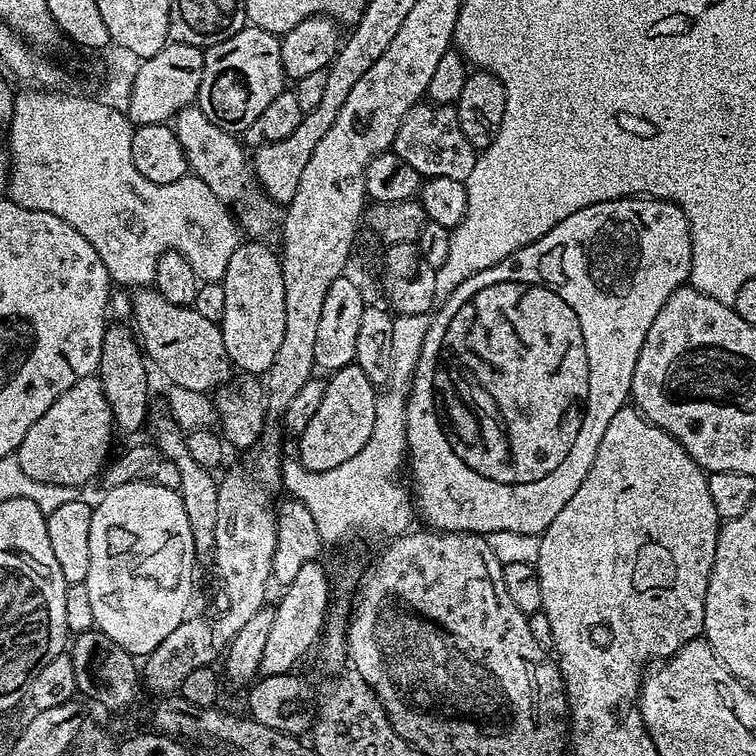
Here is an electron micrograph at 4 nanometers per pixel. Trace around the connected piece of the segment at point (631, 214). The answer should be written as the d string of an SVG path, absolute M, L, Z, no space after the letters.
M627 196L621 200L598 202L594 206L586 206L586 210L578 210L578 214L570 214L570 218L562 218L562 222L558 222L558 226L554 226L554 230L543 233L532 244L522 246L522 250L502 258L502 262L498 262L481 272L472 273L472 276L462 281L450 295L443 297L442 303L435 309L434 315L430 319L430 330L426 330L426 342L422 342L418 366L414 370L410 391L406 396L408 401L408 409L406 410L406 442L408 443L406 464L410 472L412 468L410 488L414 493L414 508L419 519L421 516L428 523L425 525L437 532L474 532L477 534L517 532L527 536L540 536L544 533L550 526L550 522L554 522L554 518L558 518L558 510L562 510L562 506L566 506L566 502L570 502L570 498L574 498L574 490L578 490L578 486L582 486L582 478L586 478L586 470L590 470L590 462L594 462L594 454L598 454L598 442L602 442L602 434L606 434L606 426L610 426L610 418L614 418L614 414L618 414L618 410L629 403L634 366L638 362L642 342L646 342L646 330L650 330L650 325L654 323L654 318L658 318L658 312L662 310L662 306L666 306L670 294L674 294L674 290L683 288L689 283L691 274L692 235L686 214L677 204L671 204L669 200Z

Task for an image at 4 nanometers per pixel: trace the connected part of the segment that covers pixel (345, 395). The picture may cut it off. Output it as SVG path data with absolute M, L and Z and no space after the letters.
M356 363L347 364L345 368L331 373L326 383L326 398L322 398L318 411L314 413L314 419L298 438L298 459L300 465L309 472L321 472L331 470L334 466L342 466L342 462L354 458L354 454L358 454L358 450L366 446L374 430L378 388L370 382L370 378L366 378L366 374L362 374Z

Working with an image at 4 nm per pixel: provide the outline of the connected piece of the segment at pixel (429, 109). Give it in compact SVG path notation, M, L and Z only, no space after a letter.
M431 102L414 105L406 114L406 118L402 118L402 126L398 126L398 134L394 138L391 151L396 152L402 162L410 162L410 166L418 170L421 178L437 176L462 181L471 177L478 155L477 149L472 147L466 134L462 134L455 107Z

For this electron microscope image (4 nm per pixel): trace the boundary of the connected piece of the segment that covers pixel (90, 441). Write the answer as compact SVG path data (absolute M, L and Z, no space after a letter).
M87 376L42 414L30 430L26 430L26 438L15 450L15 456L30 478L38 478L38 482L61 484L62 486L84 486L87 480L95 481L109 463L108 451L112 448L112 411L110 402L102 390L96 376Z

